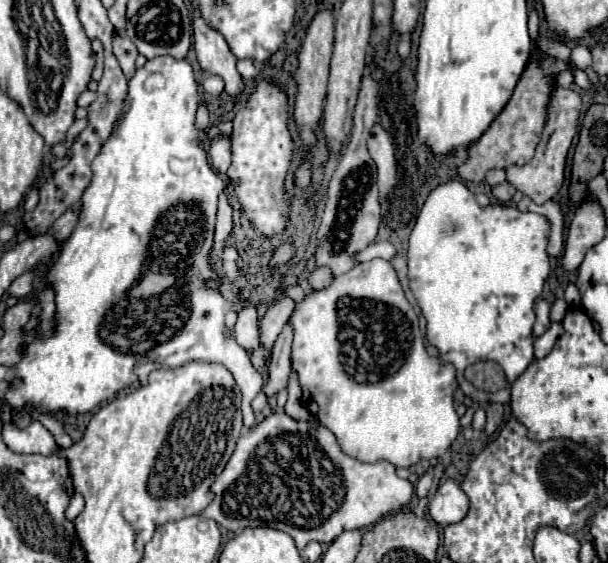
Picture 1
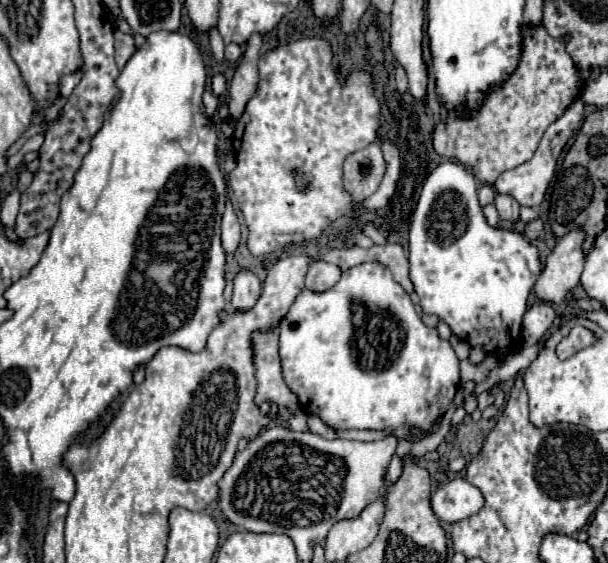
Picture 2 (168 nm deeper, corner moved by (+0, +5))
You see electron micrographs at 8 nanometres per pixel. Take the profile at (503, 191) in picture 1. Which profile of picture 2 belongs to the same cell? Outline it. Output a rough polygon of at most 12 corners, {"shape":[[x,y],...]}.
{"shape":[[505,194],[495,196],[501,220],[519,222],[519,204]]}

